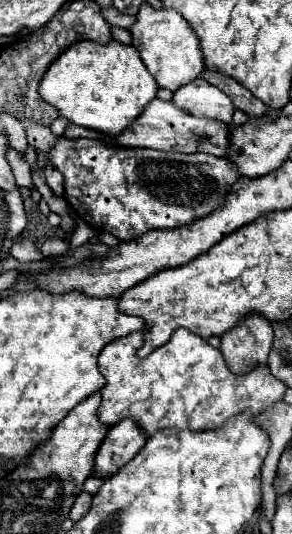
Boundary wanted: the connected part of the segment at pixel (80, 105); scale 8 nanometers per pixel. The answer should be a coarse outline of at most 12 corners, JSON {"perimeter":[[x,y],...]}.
{"perimeter":[[74,43],[40,83],[62,117],[108,137],[158,83],[132,45]]}

